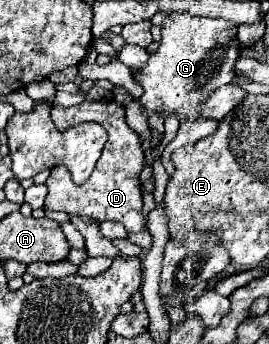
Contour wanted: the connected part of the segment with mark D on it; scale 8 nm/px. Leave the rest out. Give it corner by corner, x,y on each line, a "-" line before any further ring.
100,100
100,102
82,102
78,106
52,106
52,120
56,124
58,130
66,130
74,124
80,124
80,122
96,122
100,126
104,126
104,130
108,132
108,142
102,150
102,158
98,160
94,172
90,174
90,178
82,184
82,186
76,186
70,178
70,172
68,168
60,166
60,168
54,168
50,172
50,178
46,180
46,186
48,186
48,196
46,196
46,208
50,210
62,210
62,212
68,212
68,214
78,214
78,216
88,216
88,218
94,218
96,222
104,222
104,220
114,220
114,222
122,222
126,226
128,232
142,232
144,226
146,226
146,216
142,212
142,190
140,190
140,172
144,168
144,148
142,148
142,138
126,124
126,114
124,114
124,106
116,104
114,100

